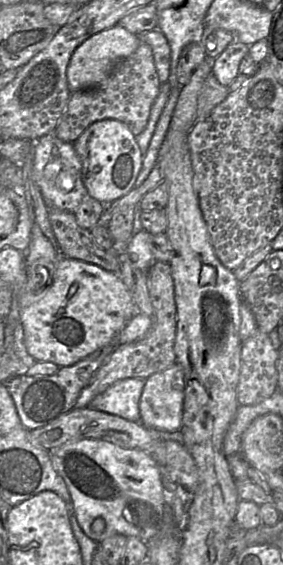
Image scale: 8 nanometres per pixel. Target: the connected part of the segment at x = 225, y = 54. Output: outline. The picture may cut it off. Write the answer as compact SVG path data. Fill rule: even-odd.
M234 40L212 60L212 73L223 86L229 86L239 75L241 60L248 55L249 46Z

